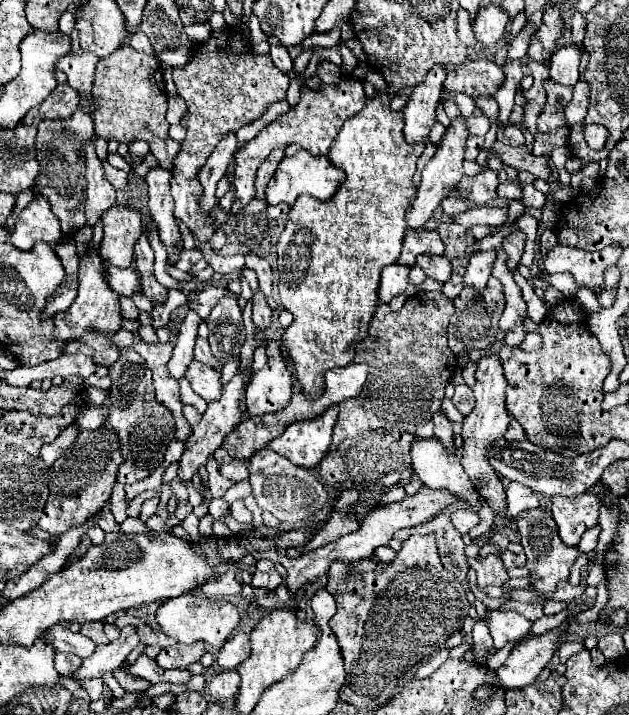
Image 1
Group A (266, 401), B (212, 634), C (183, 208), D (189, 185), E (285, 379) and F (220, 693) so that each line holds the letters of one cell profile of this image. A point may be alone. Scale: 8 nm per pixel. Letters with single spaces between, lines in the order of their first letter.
A E
B
C D
F

